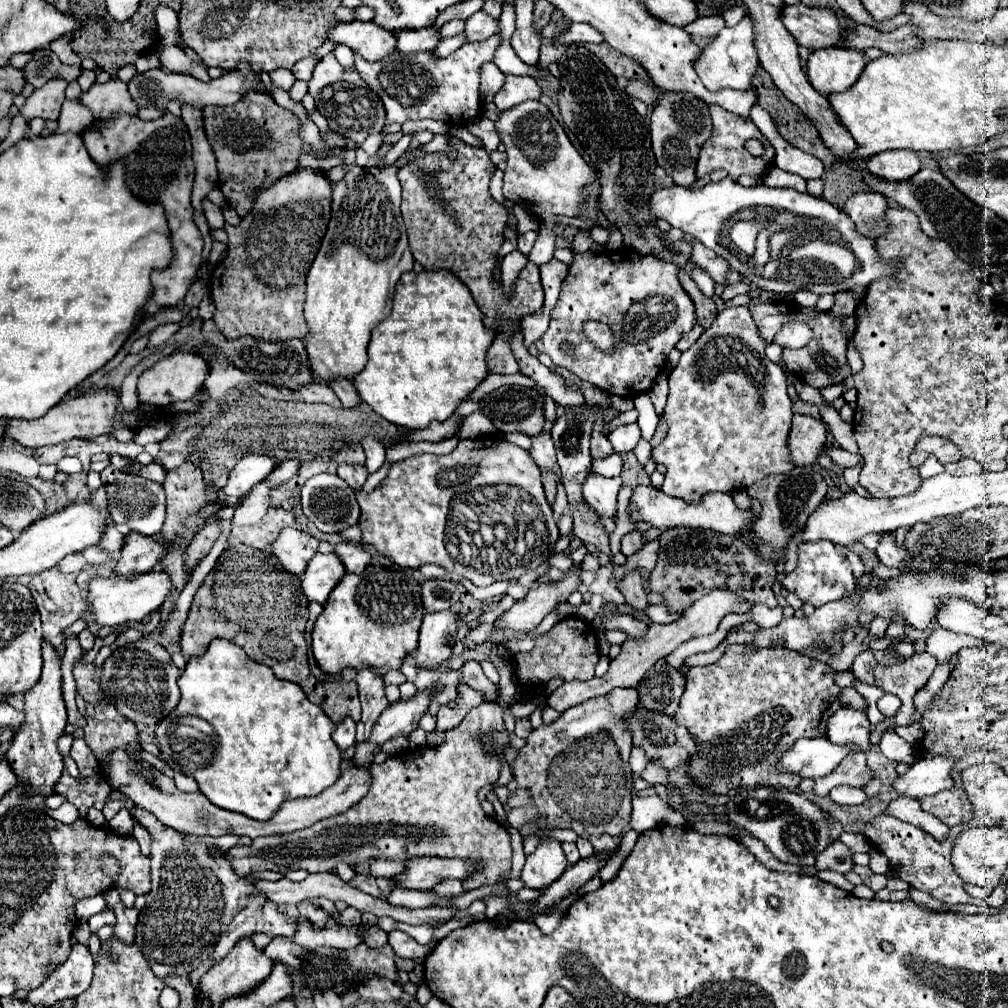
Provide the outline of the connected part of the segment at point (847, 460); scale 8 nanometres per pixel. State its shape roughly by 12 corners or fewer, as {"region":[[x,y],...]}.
{"region":[[826,448],[836,464],[844,468],[862,466],[860,454]]}

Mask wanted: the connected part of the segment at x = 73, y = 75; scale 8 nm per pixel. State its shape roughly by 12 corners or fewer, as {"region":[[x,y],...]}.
{"region":[[50,48],[32,52],[22,68],[28,84],[76,80],[80,68],[62,64]]}

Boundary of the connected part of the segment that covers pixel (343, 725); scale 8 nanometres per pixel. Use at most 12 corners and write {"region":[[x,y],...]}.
{"region":[[344,718],[336,726],[332,740],[340,750],[354,746],[356,724]]}

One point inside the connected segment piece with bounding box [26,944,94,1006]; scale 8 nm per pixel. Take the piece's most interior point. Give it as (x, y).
(73, 977)

